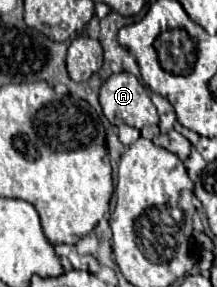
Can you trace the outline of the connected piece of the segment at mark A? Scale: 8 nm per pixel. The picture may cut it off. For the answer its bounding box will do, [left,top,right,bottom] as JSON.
[100,73,158,129]

